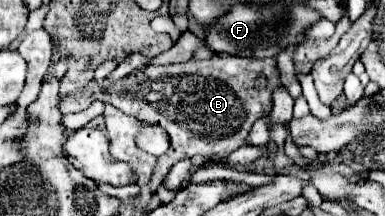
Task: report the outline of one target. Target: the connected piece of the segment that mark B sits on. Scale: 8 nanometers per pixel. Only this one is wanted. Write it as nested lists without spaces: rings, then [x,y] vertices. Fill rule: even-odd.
[[[225,54],[209,60],[189,60],[183,64],[145,66],[117,82],[103,80],[99,100],[103,104],[115,104],[115,108],[127,112],[129,116],[159,124],[167,130],[171,148],[157,160],[149,186],[155,194],[171,166],[183,160],[183,156],[227,156],[239,146],[245,146],[253,122],[271,110],[271,94],[277,86],[281,86],[281,80],[273,58],[249,60]],[[259,76],[269,76],[265,88],[255,86]],[[179,92],[187,92],[187,104],[185,100],[179,100]]]

